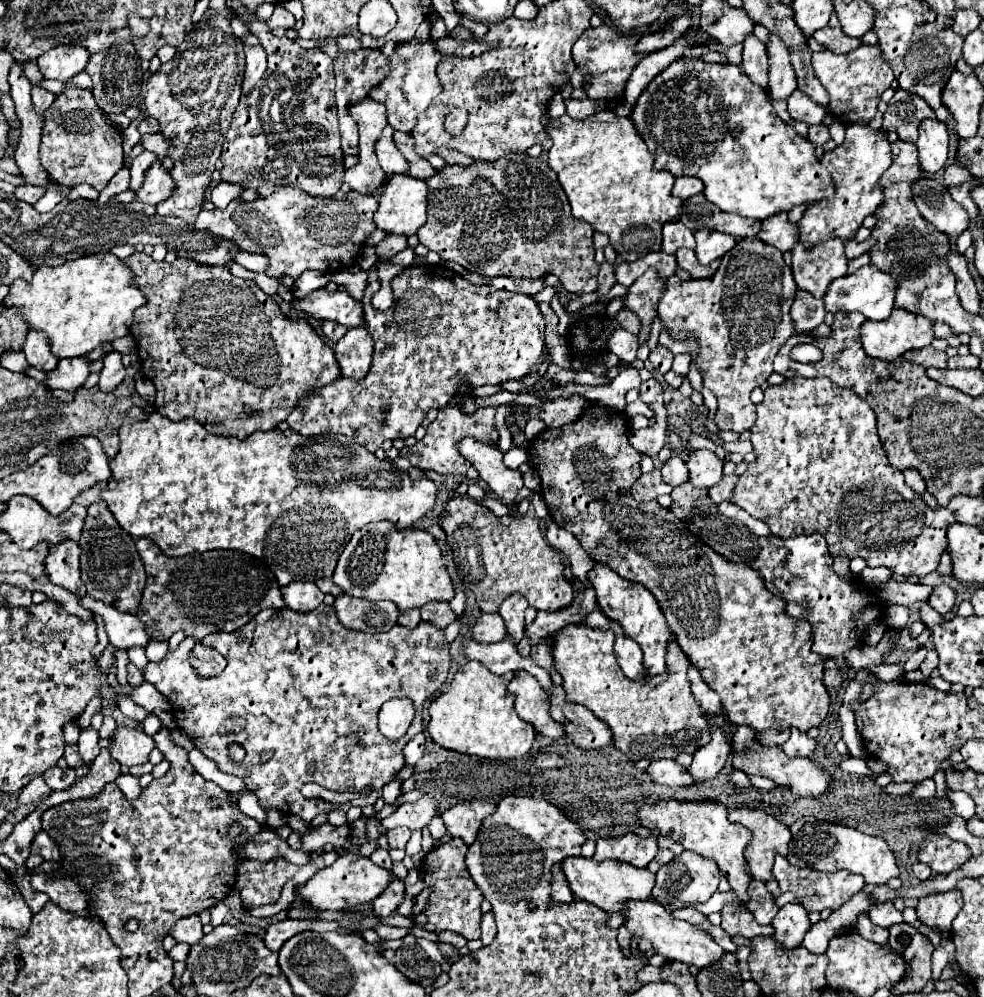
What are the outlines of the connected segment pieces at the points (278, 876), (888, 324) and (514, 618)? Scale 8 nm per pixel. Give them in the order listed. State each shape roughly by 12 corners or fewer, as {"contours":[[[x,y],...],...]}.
{"contours":[[[335,852],[303,866],[285,858],[239,862],[237,890],[245,908],[275,904],[287,880],[295,882],[293,908],[307,908],[297,892]],[[893,308],[865,320],[863,350],[895,360],[933,340],[933,322]],[[511,594],[499,608],[515,644],[525,634],[527,600]]]}

